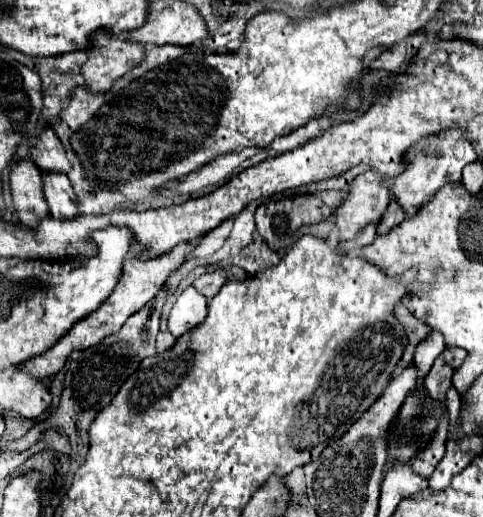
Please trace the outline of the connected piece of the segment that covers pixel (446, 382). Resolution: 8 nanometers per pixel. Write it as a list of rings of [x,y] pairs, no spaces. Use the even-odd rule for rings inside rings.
[[[438,358],[438,360],[434,362],[434,366],[430,368],[428,376],[424,378],[424,386],[426,386],[428,394],[432,394],[434,398],[442,398],[442,402],[444,402],[444,394],[446,394],[446,390],[452,386],[452,382],[450,382],[452,372],[454,372],[454,370],[448,368],[448,364],[444,364],[442,358]]]

